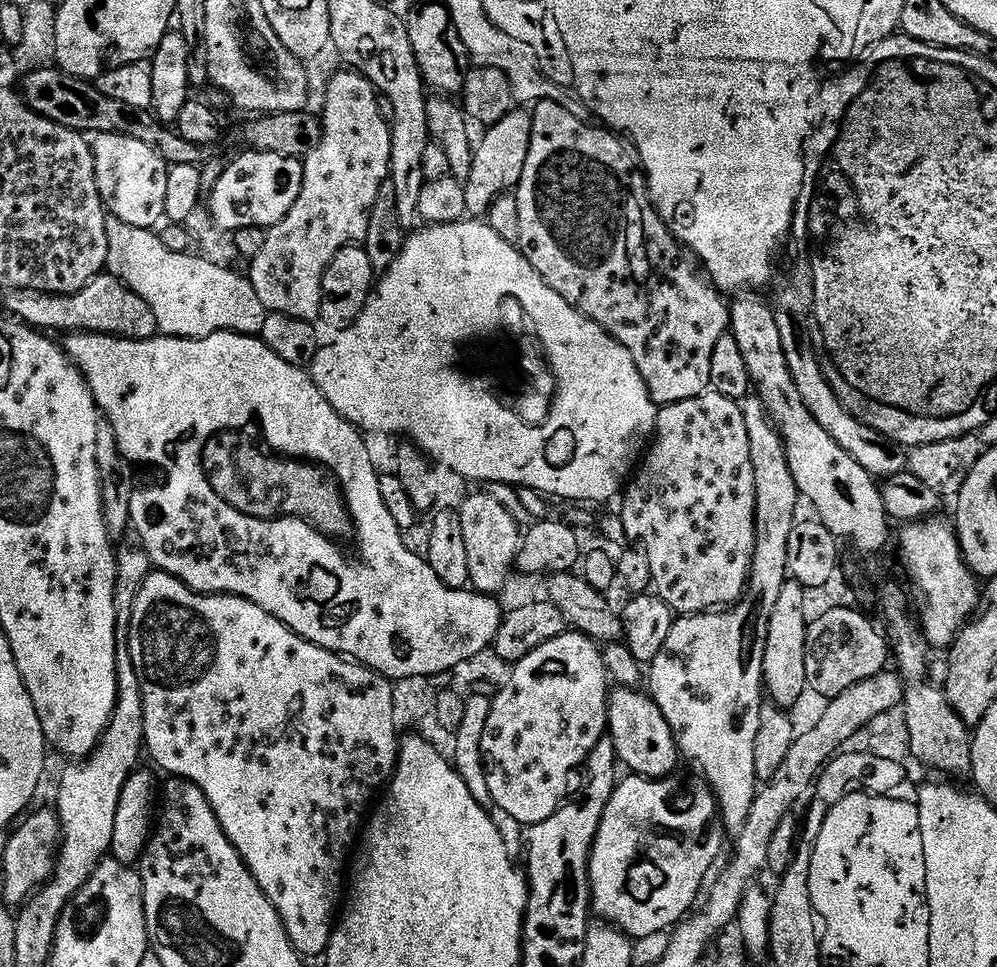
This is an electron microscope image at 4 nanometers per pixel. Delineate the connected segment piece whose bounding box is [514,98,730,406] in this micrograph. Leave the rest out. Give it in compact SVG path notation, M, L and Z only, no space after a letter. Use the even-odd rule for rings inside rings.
M552 98L541 99L535 105L532 117L532 137L530 138L529 154L526 156L525 169L519 184L514 189L514 199L517 202L516 224L520 226L520 244L518 251L530 262L530 266L544 280L544 285L557 292L565 302L576 309L587 320L594 320L608 335L613 336L621 346L632 356L633 362L641 378L646 382L646 390L656 405L677 404L686 402L690 398L698 398L709 391L710 360L718 340L729 331L728 314L729 305L724 304L725 297L707 279L696 277L696 272L688 264L680 264L680 252L675 238L668 231L667 226L660 220L660 216L652 207L652 201L648 199L645 179L638 175L637 169L631 168L631 163L620 163L616 144L612 140L605 139L597 130L585 132L587 123L579 120L577 113L569 110L563 103Z

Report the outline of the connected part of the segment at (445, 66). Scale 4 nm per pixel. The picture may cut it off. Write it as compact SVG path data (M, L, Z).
M436 2L418 9L413 14L412 21L410 19L407 21L406 27L410 46L414 50L414 58L418 62L425 85L436 94L463 93L464 78L470 68L470 63L468 64L470 53L468 47L462 42L456 23L452 20L452 13L446 5Z

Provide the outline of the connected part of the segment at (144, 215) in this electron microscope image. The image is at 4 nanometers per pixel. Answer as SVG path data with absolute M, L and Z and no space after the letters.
M99 134L91 141L96 167L96 181L100 197L104 200L105 209L115 219L126 222L135 228L155 229L159 220L165 219L166 210L166 178L169 164L160 157L150 146L138 142L129 136L115 136L114 134Z

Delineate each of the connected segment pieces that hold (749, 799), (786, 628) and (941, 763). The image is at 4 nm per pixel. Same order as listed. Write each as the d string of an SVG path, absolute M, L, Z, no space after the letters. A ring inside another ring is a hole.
M748 598L741 599L723 610L701 612L699 616L680 616L673 619L670 634L666 634L662 650L658 650L658 658L652 660L646 672L646 684L648 680L649 688L647 691L668 724L672 737L676 739L679 755L683 759L685 756L697 768L695 771L711 788L721 813L745 814L750 810L758 791L754 766L754 738L762 688L754 675L753 665L752 668L748 665L754 660L752 639L755 636L757 639L756 616L752 613L752 604Z
M780 596L772 613L768 616L768 629L763 629L764 653L758 656L758 672L762 677L762 688L773 705L792 706L805 691L804 682L804 634L806 623L796 600L792 596ZM760 660L760 668L759 668ZM764 675L764 680L763 676Z
M912 684L909 688L907 685L902 692L903 708L902 725L908 735L908 756L912 760L916 759L922 767L932 772L956 772L963 764L965 767L966 744L960 741L964 736L961 717L954 713L938 688L936 690L928 684Z

